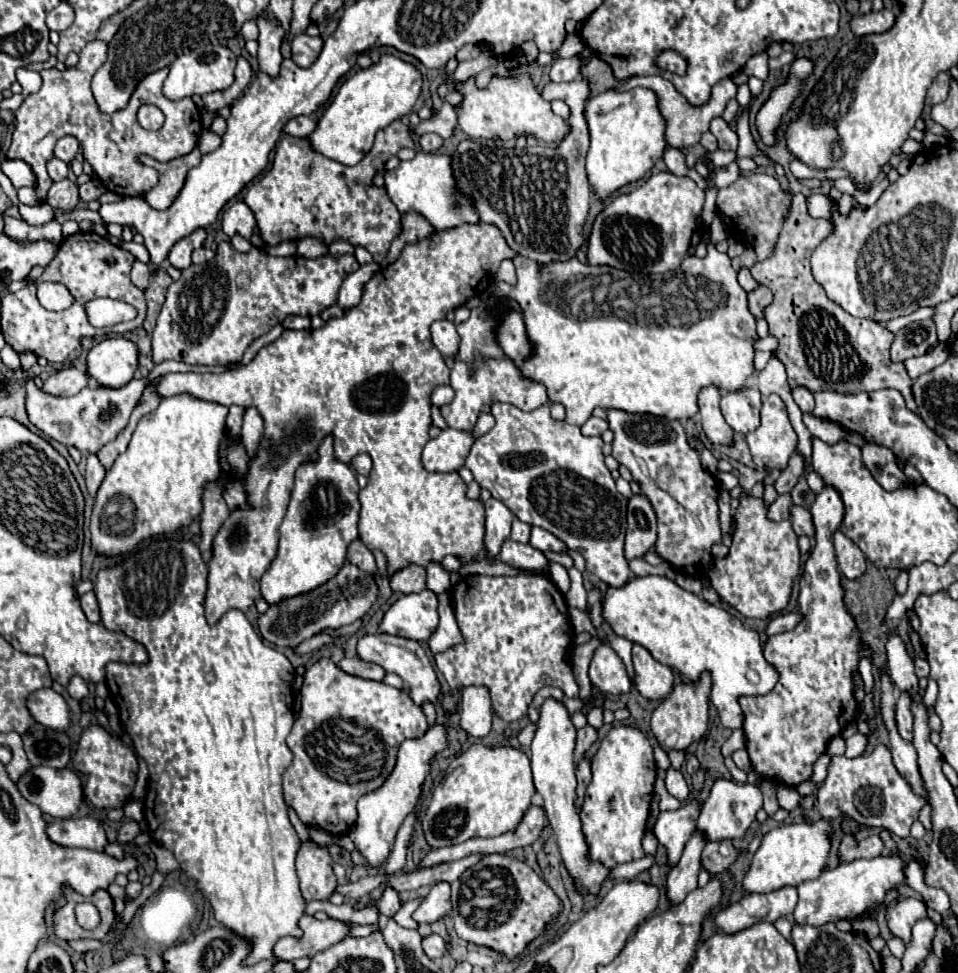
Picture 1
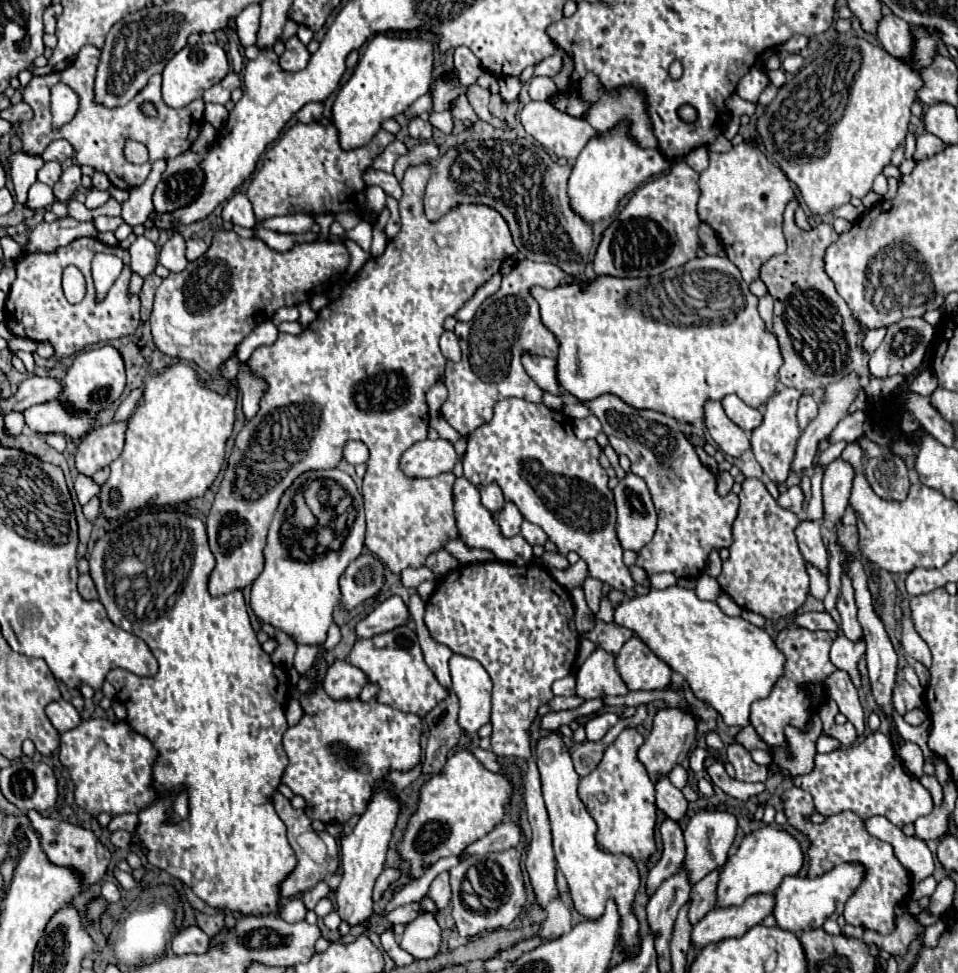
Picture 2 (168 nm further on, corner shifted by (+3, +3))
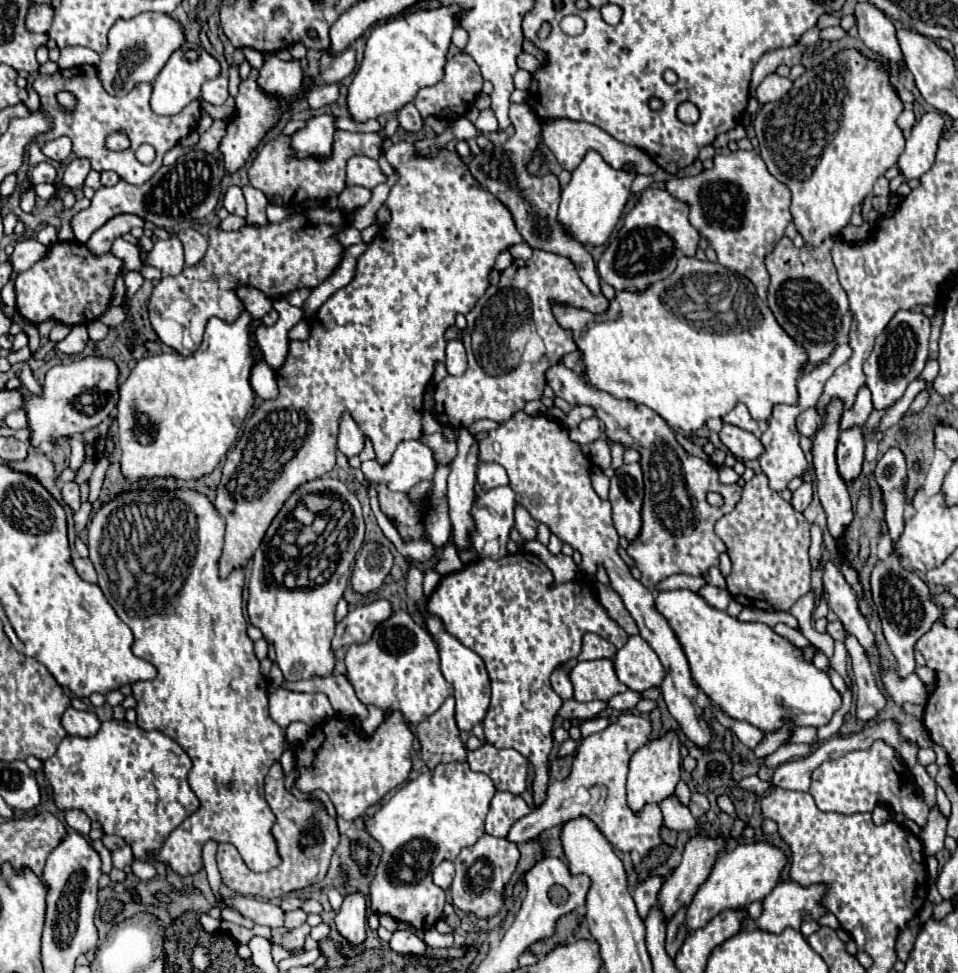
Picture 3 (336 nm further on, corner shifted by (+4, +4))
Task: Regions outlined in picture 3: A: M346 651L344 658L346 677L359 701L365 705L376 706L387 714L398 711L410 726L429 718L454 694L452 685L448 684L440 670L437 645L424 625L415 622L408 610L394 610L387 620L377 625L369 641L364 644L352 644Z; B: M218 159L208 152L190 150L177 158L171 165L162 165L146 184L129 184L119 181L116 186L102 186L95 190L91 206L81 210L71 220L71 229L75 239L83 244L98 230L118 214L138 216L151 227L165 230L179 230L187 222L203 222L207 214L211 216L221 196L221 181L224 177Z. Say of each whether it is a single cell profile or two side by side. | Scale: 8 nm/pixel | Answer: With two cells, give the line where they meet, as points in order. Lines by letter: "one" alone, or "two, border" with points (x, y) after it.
A: one
B: one

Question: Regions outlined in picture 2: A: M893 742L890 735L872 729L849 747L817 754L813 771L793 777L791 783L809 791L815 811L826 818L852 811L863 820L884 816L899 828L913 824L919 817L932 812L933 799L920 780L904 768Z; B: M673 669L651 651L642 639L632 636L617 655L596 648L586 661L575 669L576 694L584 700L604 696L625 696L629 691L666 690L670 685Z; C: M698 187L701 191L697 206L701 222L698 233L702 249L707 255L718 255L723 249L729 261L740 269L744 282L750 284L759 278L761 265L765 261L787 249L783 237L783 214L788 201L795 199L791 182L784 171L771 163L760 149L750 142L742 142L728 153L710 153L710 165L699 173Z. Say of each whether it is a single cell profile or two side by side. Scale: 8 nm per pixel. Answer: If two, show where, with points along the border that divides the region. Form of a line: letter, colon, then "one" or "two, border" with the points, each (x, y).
A: one
B: two, border (615, 655), (615, 667), (629, 690)
C: two, border (701, 222), (706, 224), (718, 236), (723, 248)

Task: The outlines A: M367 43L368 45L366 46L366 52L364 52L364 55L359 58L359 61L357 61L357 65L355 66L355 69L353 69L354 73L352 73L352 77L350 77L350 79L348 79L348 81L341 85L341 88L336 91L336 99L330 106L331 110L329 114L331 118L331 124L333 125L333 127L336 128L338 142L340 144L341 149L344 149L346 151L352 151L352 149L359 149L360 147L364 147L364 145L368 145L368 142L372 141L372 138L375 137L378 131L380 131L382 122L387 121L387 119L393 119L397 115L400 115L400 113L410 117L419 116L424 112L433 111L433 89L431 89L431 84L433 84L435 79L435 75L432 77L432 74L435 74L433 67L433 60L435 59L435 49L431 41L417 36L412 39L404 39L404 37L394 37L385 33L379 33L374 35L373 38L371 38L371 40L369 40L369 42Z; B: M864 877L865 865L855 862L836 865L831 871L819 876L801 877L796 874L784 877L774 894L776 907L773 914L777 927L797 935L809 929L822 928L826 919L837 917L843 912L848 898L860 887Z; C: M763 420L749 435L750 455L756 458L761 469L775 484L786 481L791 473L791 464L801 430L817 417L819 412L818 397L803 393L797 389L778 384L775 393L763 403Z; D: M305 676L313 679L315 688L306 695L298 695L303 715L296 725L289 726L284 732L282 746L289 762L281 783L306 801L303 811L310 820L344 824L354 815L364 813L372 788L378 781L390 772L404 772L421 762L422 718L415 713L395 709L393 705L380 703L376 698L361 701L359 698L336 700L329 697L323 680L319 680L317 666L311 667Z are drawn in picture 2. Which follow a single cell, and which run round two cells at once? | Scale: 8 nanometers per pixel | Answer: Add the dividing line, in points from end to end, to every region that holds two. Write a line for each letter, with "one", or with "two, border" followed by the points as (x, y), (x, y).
A: two, border (430, 87), (416, 99), (402, 113)
B: one
C: two, border (801, 394), (796, 404), (797, 425), (801, 429)
D: one

